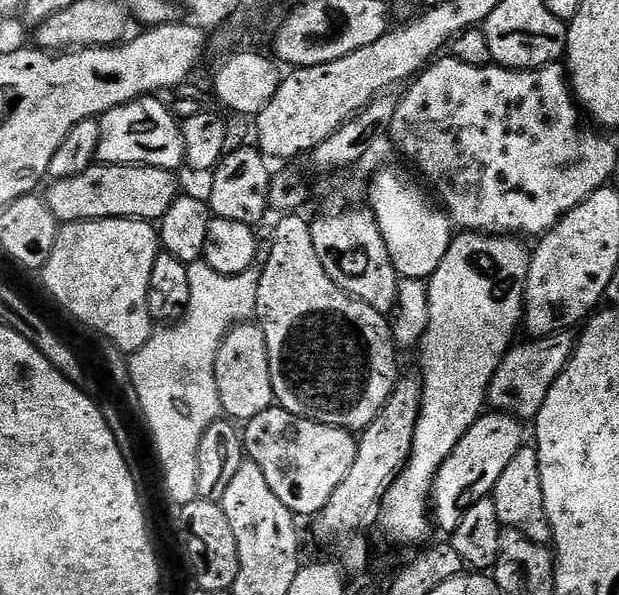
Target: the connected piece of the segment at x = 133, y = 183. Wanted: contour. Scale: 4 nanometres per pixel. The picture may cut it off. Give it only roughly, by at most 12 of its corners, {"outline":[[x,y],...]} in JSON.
{"outline":[[91,165],[52,181],[57,222],[159,222],[177,174]]}

